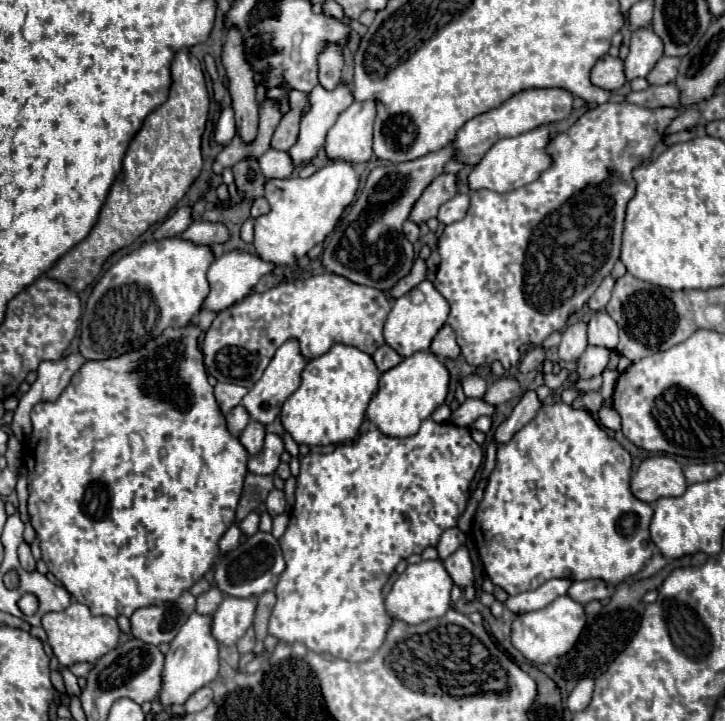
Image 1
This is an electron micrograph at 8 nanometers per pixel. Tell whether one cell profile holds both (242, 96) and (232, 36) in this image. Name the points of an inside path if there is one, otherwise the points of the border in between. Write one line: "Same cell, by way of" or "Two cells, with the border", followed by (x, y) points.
Same cell, by way of (235, 67)

